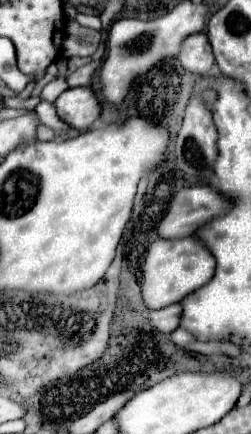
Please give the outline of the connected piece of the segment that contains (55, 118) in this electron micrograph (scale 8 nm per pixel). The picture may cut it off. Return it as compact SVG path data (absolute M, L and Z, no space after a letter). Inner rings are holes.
M40 102L36 106L36 114L38 114L38 118L40 118L40 122L44 126L48 126L48 128L52 128L56 132L56 136L62 136L62 134L66 134L70 130L70 126L64 124L64 120L60 120L60 116L56 114L56 108L54 108L52 102Z

